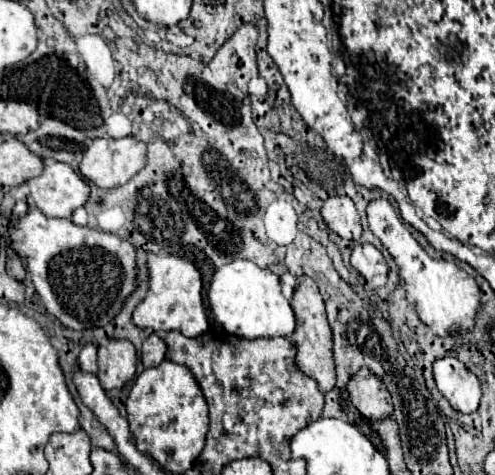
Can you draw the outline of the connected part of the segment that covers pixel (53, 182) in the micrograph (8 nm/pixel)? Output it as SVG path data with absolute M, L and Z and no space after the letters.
M45 161L41 175L29 179L27 185L29 203L49 217L71 217L89 199L89 187L83 177L59 161Z

